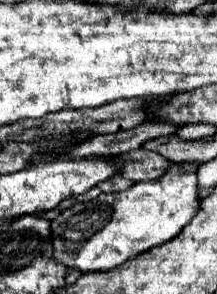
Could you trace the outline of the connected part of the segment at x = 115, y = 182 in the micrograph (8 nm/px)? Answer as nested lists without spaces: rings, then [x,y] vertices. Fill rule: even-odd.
[[[119,174],[100,182],[97,186],[104,193],[121,192],[129,189],[135,184],[134,181],[126,179]]]

